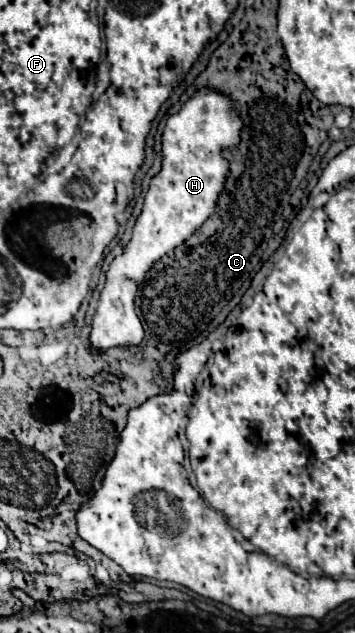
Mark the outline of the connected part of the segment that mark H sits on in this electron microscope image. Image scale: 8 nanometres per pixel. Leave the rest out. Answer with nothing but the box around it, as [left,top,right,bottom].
[90,91,242,351]

